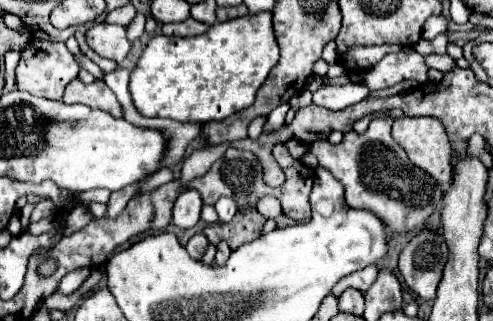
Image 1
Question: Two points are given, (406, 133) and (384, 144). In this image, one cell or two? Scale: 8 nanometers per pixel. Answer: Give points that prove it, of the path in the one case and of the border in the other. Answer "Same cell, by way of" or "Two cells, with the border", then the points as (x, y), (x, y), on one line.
Two cells, with the border (393, 120), (392, 136), (402, 148), (405, 148), (412, 164), (428, 172), (432, 178), (435, 178), (445, 187)

